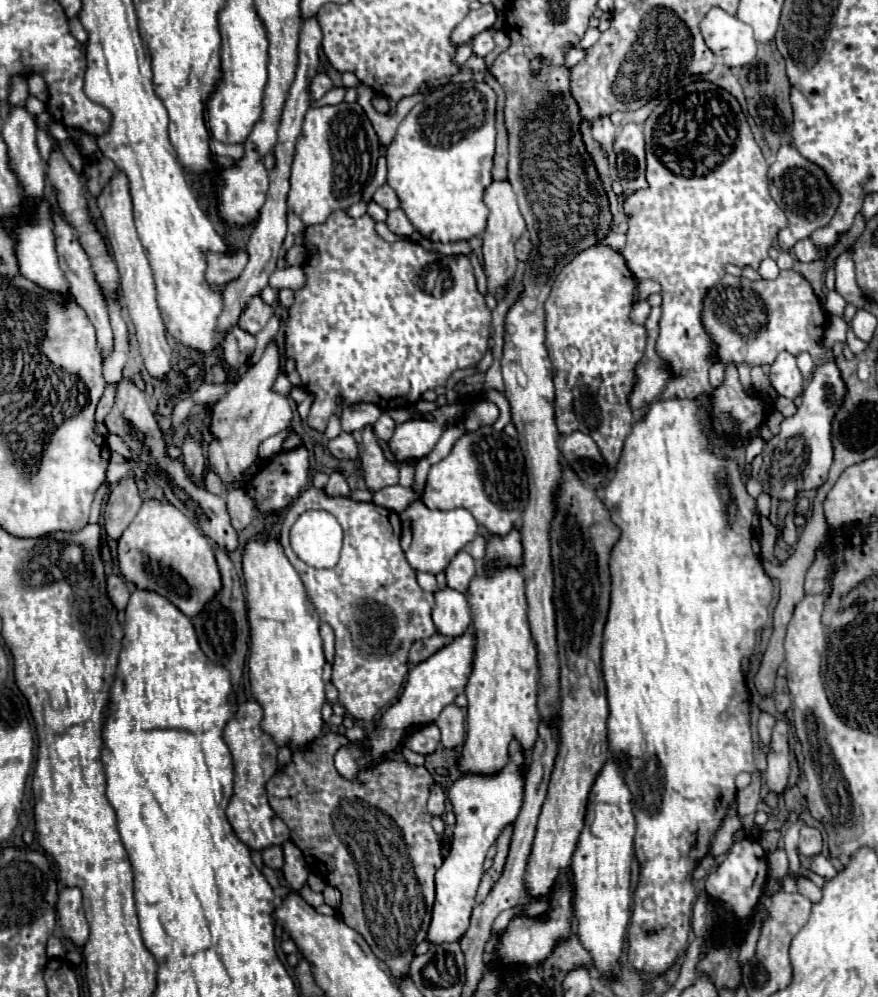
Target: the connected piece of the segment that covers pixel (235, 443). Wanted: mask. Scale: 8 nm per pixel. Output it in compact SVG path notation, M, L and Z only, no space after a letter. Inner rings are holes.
M270 343L260 361L240 375L238 383L226 393L226 397L210 405L210 433L214 439L208 445L208 467L222 479L224 485L238 483L244 487L252 479L248 469L258 459L260 443L290 425L292 409L288 397L272 391L272 379L280 373L280 355L280 347Z

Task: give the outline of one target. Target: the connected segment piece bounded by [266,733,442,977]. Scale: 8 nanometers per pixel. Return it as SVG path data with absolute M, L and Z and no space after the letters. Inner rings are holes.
M326 733L306 745L306 749L294 751L292 759L266 783L266 793L274 813L290 827L292 841L304 853L310 871L342 893L340 915L344 923L364 937L372 953L386 963L392 975L402 977L408 973L416 945L426 937L434 903L434 873L442 865L442 845L426 811L432 777L426 767L410 767L406 761L382 757L374 765L360 769L356 779L344 779L334 767L334 755L344 745L348 745L346 735ZM384 937L390 937L390 943L382 943Z

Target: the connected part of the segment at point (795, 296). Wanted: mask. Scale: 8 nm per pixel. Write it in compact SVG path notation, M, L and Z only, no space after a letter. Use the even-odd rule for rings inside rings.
M780 271L780 275L774 281L748 281L746 277L732 277L724 275L720 283L708 291L708 299L704 299L704 327L712 331L712 339L716 339L716 345L720 347L720 361L716 361L716 367L710 371L712 385L720 385L724 379L724 363L748 363L754 365L770 365L780 351L788 351L792 355L800 355L802 351L810 353L816 365L834 361L832 349L826 349L822 345L824 331L828 325L828 313L822 311L822 303L818 301L818 295L812 291L810 283L796 271ZM816 317L826 317L822 323L818 323Z

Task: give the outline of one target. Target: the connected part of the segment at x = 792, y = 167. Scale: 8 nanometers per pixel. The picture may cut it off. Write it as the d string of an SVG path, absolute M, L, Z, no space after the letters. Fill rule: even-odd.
M782 145L776 153L776 163L770 165L768 177L772 185L782 193L782 209L790 221L788 229L780 231L778 243L780 249L790 251L800 239L808 239L818 227L826 227L830 219L836 215L840 205L840 193L828 179L826 171L816 163L808 161L794 145Z

